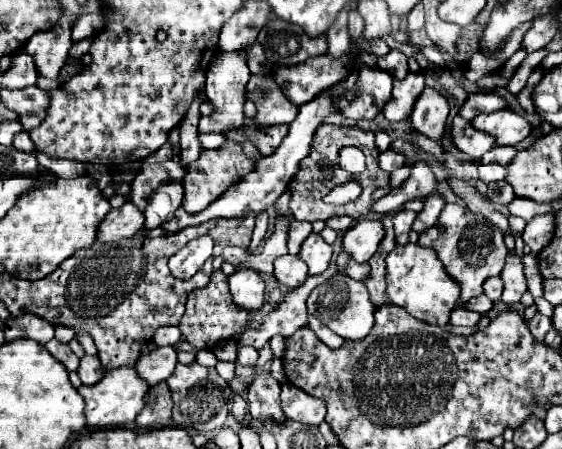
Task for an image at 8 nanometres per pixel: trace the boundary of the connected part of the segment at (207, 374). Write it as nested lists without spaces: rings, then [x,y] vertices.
[[[197,361],[183,365],[177,363],[173,375],[167,379],[167,385],[171,389],[171,397],[173,397],[173,423],[177,427],[187,429],[189,433],[205,433],[205,431],[213,431],[213,429],[221,429],[227,413],[229,413],[229,401],[231,401],[231,387],[225,379],[221,379],[217,375],[217,371],[213,367],[203,367]]]

